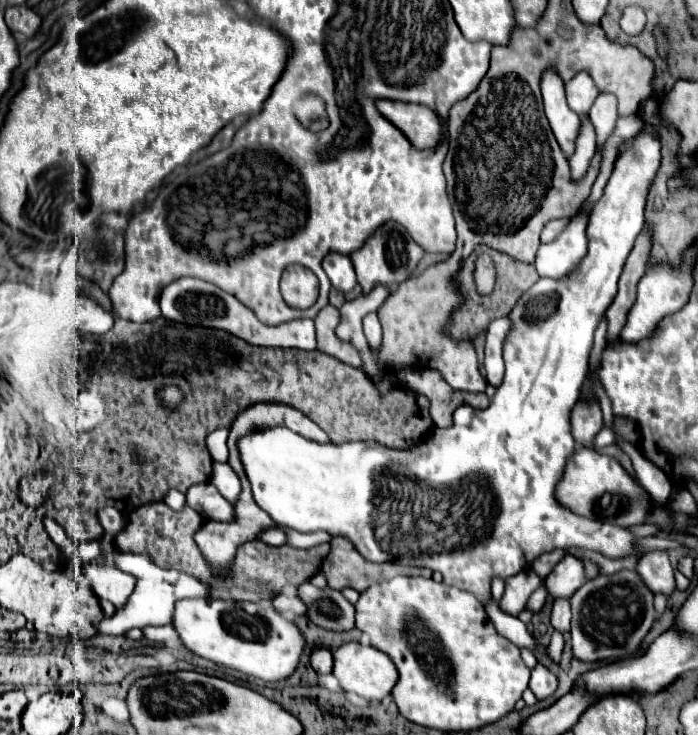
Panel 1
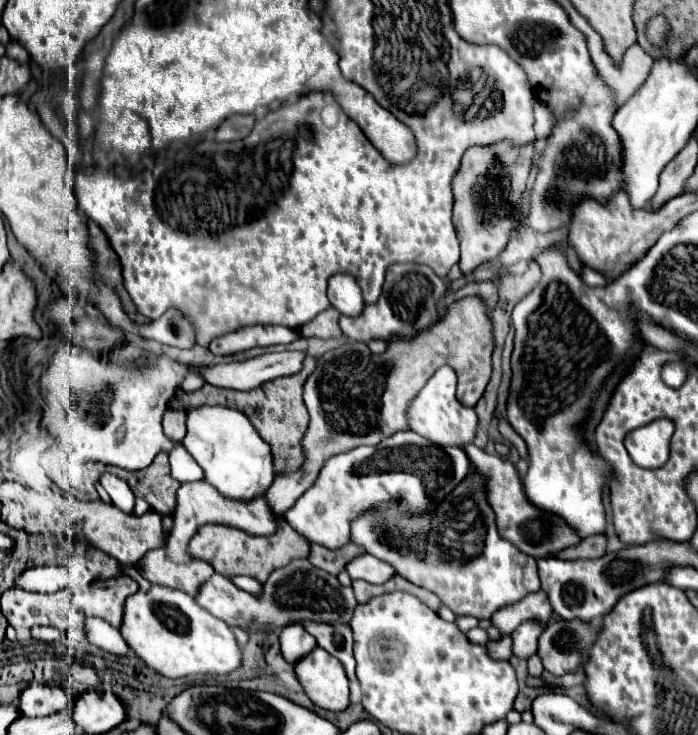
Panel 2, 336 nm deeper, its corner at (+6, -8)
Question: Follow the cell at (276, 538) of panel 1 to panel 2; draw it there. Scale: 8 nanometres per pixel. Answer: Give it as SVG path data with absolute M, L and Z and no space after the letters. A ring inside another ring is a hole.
M398 431L390 437L386 437L384 441L380 441L376 447L356 447L356 449L336 455L328 463L324 463L316 483L294 503L294 507L290 507L284 513L284 521L296 533L306 537L310 543L318 543L328 549L338 549L350 541L350 519L354 519L358 513L362 513L370 507L376 507L380 501L388 501L392 497L400 499L402 511L420 513L426 507L430 507L432 503L442 501L466 477L470 465L472 463L468 461L466 451L460 447L434 445L414 431Z

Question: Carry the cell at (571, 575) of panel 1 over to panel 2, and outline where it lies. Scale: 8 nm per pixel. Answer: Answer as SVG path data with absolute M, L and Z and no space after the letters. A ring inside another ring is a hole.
M522 621L514 631L512 631L512 639L514 639L514 655L520 659L528 659L532 653L536 653L538 649L538 637L544 631L544 623L540 621Z

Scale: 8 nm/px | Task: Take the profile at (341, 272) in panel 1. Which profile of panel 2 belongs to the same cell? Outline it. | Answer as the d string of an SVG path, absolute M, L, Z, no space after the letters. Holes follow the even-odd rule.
M336 273L328 279L328 299L342 315L356 317L364 309L364 299L356 279L348 273Z

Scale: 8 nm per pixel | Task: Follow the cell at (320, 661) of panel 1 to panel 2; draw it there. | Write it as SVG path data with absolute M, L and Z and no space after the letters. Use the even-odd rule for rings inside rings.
M286 625L280 631L280 645L282 645L282 655L290 665L296 665L300 657L312 653L318 647L316 639L300 625Z

